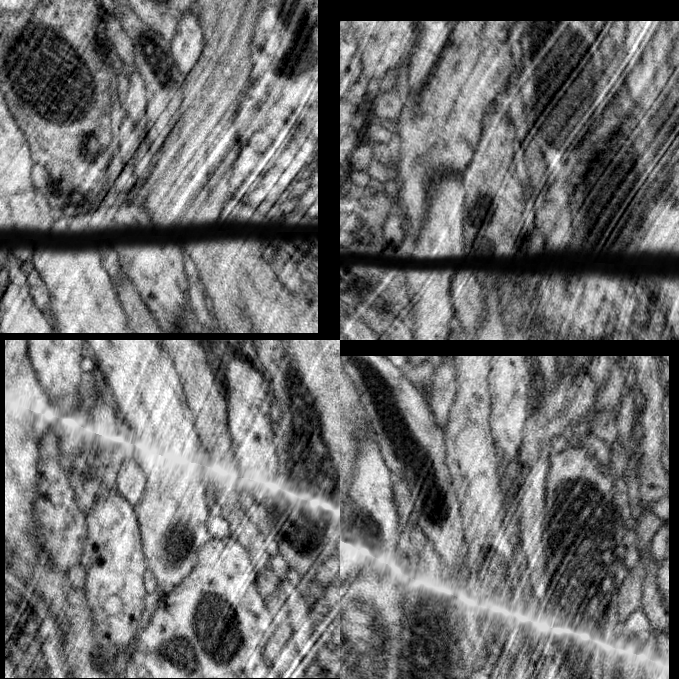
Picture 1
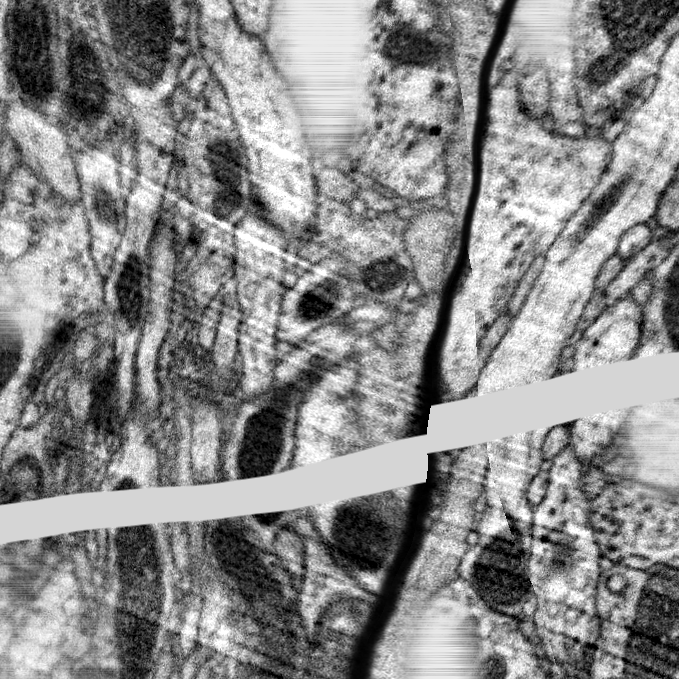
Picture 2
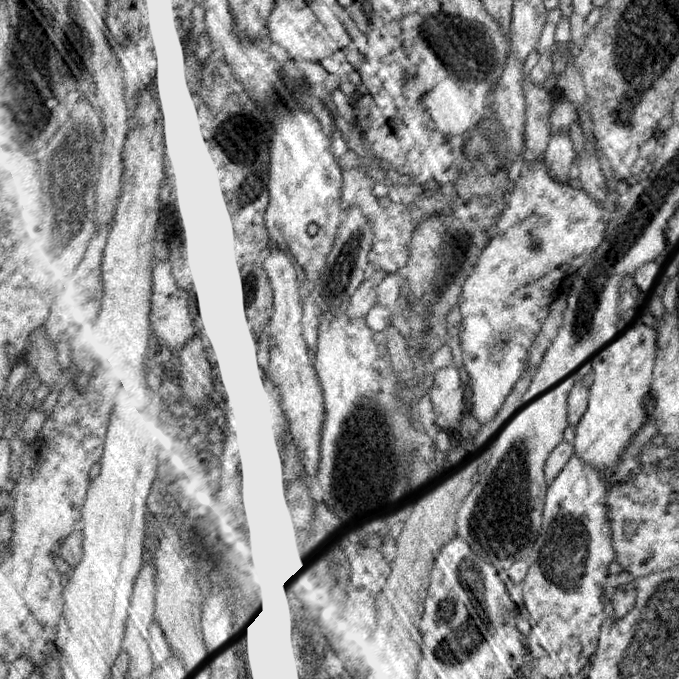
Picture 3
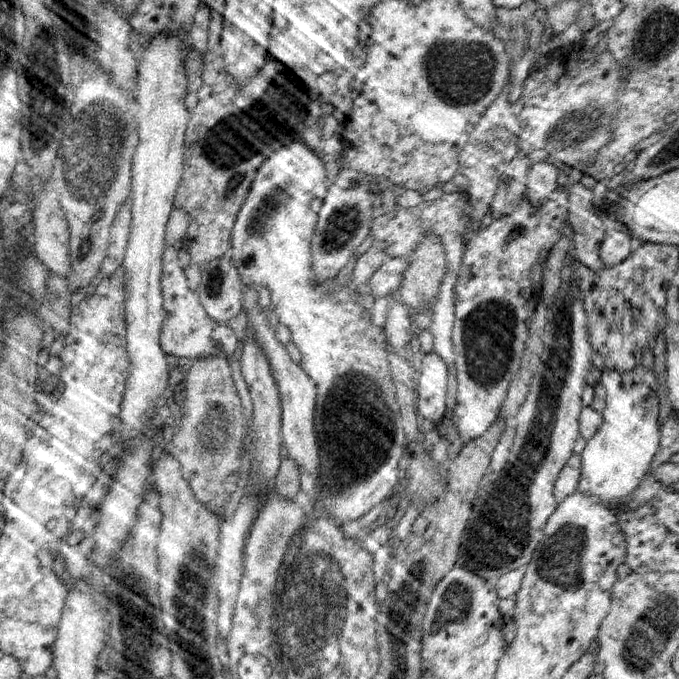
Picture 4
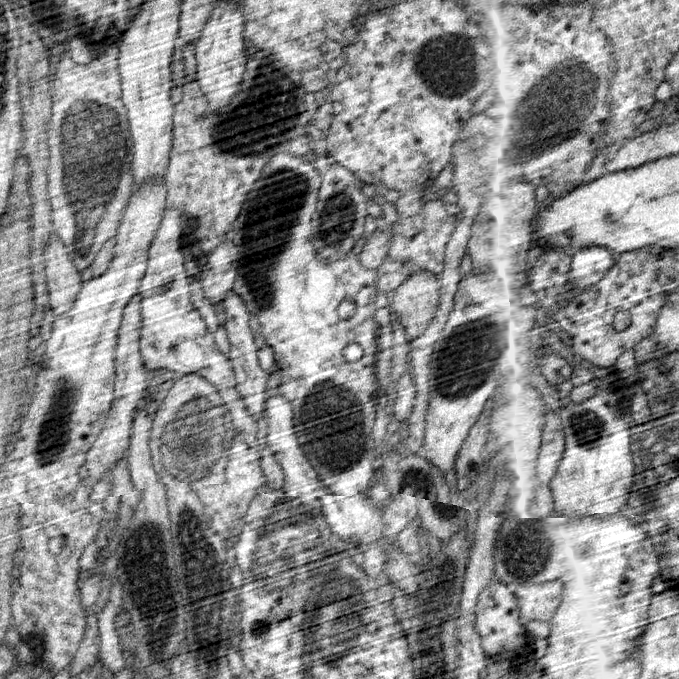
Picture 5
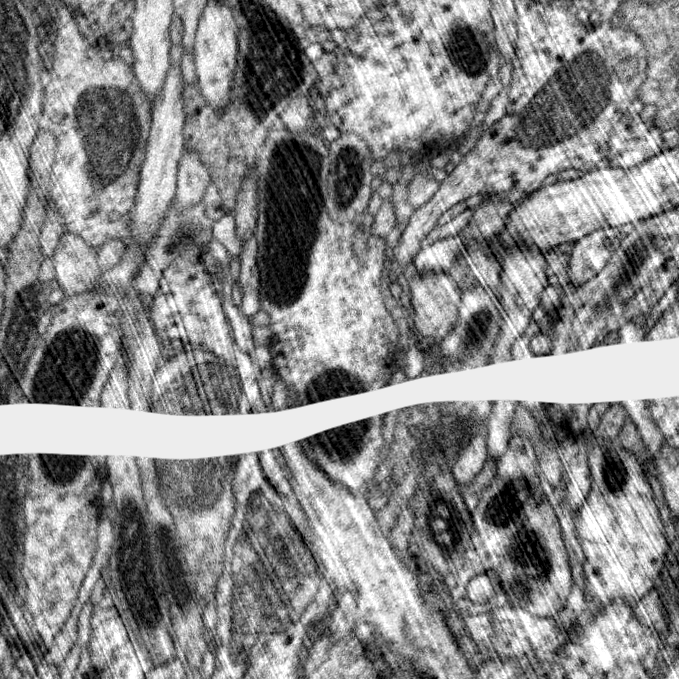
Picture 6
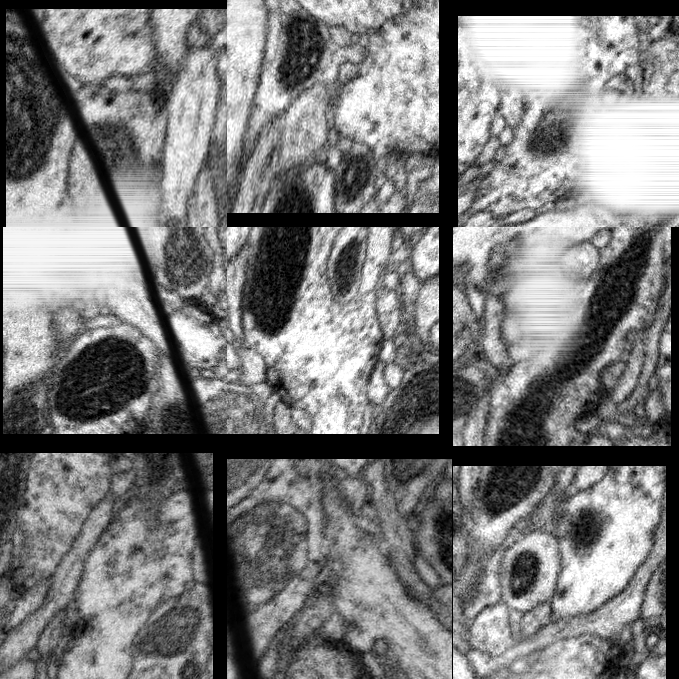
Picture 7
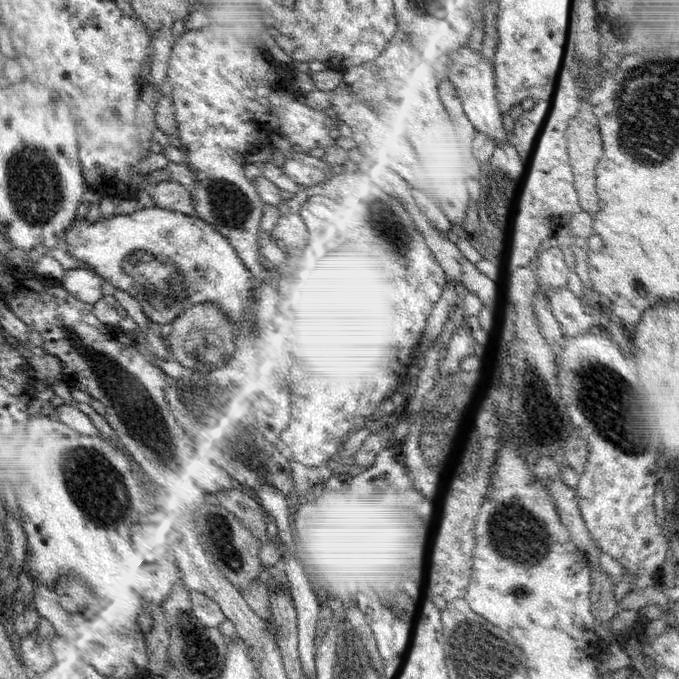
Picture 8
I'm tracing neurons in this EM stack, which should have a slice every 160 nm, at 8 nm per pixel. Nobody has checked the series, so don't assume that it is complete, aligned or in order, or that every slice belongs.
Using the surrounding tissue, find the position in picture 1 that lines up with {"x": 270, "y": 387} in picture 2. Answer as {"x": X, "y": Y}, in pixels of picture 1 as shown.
{"x": 396, "y": 392}

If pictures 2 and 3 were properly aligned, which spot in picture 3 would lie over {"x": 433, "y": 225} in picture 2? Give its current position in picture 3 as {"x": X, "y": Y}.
{"x": 427, "y": 208}

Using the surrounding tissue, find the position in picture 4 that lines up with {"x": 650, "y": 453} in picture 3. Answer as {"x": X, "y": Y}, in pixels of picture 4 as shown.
{"x": 658, "y": 474}

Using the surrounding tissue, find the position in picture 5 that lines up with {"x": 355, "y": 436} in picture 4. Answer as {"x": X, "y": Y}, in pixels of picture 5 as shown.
{"x": 327, "y": 451}

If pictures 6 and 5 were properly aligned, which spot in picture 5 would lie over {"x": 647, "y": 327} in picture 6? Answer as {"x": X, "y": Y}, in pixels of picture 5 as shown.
{"x": 636, "y": 353}

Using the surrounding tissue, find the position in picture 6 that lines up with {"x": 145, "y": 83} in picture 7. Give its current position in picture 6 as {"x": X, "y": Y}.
{"x": 141, "y": 65}

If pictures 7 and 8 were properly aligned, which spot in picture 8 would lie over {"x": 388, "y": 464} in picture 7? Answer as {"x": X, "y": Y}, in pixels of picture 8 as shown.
{"x": 287, "y": 474}

